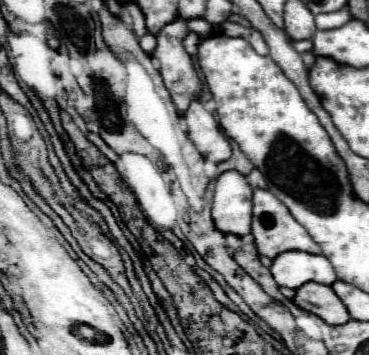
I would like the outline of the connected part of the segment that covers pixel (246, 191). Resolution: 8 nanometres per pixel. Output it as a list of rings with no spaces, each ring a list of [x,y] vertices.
[[[226,171],[216,181],[212,219],[224,235],[248,235],[252,221],[252,187],[238,171]]]

